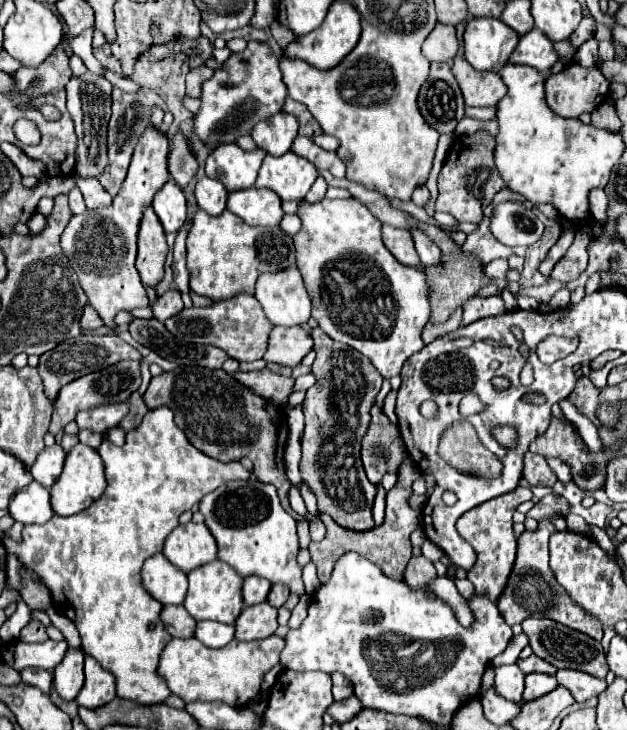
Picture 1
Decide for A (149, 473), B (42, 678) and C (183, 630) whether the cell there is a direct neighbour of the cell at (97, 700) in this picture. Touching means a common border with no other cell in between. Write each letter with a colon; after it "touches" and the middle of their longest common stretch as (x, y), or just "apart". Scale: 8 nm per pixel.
A: touches (106, 670)
B: apart
C: apart

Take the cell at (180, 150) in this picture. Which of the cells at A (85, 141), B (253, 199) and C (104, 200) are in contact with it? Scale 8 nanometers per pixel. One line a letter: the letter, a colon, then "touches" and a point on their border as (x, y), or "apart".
A: apart
B: apart
C: apart

